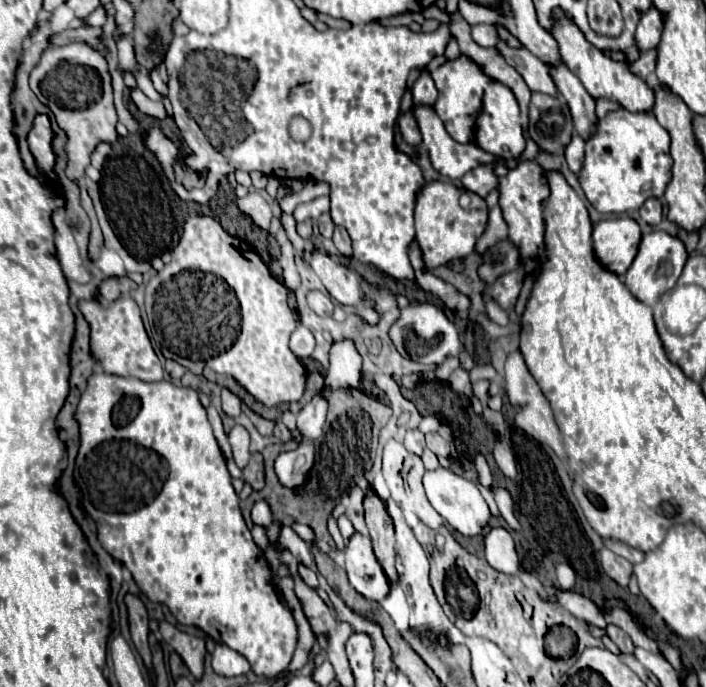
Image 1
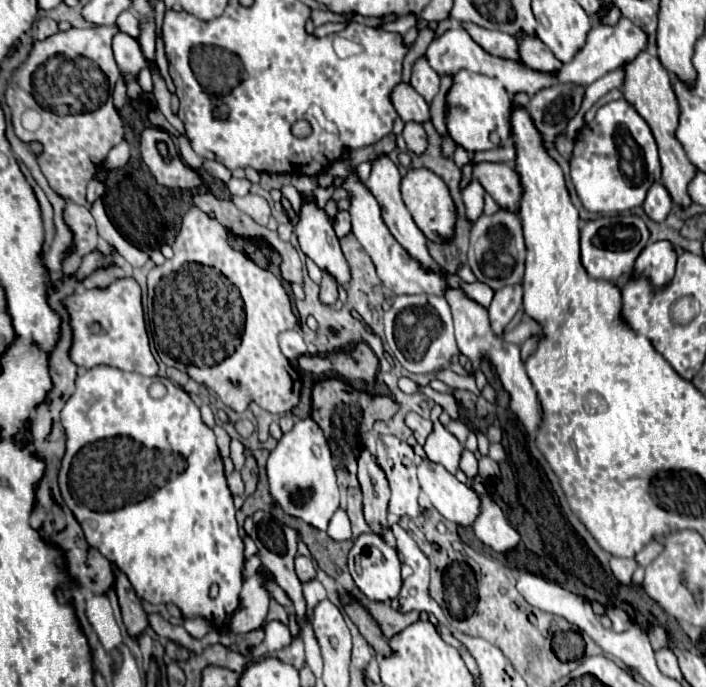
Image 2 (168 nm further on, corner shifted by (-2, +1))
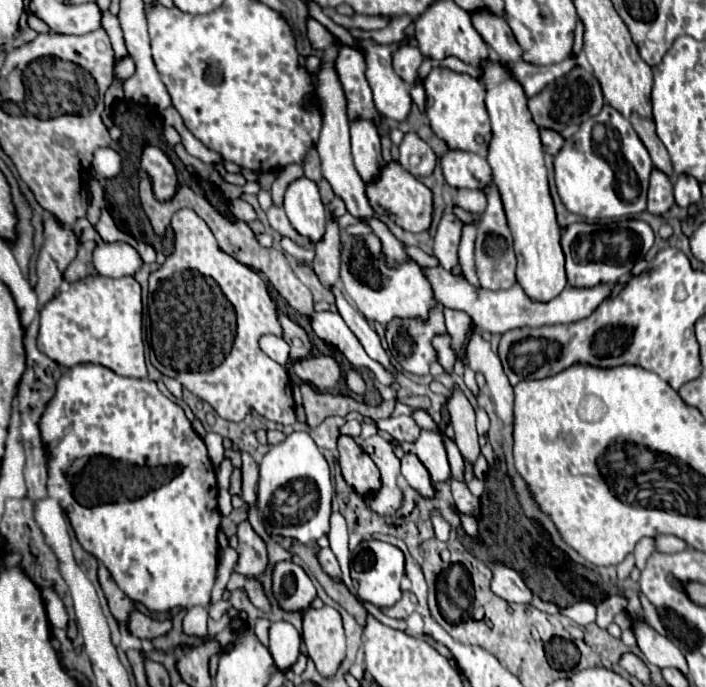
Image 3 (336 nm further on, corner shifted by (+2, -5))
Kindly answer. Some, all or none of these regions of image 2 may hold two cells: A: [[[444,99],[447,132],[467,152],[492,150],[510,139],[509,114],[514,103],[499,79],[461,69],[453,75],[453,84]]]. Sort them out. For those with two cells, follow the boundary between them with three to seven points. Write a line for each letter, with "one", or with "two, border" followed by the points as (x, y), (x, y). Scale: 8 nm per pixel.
A: one

